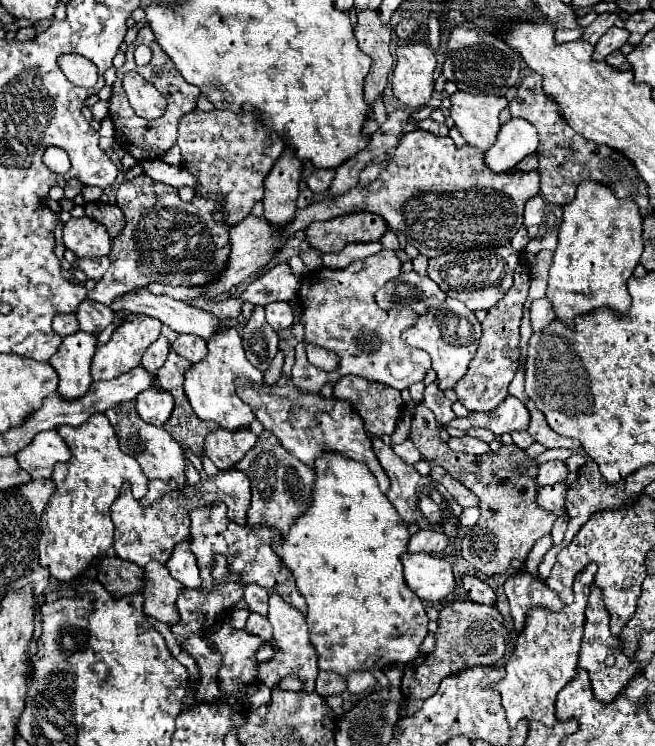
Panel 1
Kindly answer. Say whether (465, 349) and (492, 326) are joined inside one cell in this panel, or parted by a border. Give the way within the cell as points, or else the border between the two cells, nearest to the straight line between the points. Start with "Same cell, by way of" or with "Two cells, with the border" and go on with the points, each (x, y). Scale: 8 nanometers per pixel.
Two cells, with the border (453, 388), (455, 383), (468, 371), (469, 363), (475, 357), (478, 342), (482, 335), (481, 323)

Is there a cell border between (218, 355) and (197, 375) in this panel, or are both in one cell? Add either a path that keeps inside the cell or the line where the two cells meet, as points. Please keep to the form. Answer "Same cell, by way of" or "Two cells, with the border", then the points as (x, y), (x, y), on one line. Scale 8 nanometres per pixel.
Same cell, by way of (205, 369)

